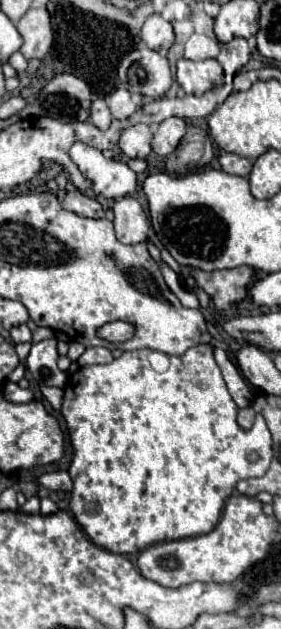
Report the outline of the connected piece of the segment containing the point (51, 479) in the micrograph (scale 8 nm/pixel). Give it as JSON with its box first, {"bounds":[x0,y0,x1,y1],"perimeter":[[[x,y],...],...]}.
{"bounds":[38,471,73,492],"perimeter":[[[57,471],[41,475],[38,483],[52,491],[70,492],[73,487],[72,479],[67,471]]]}

